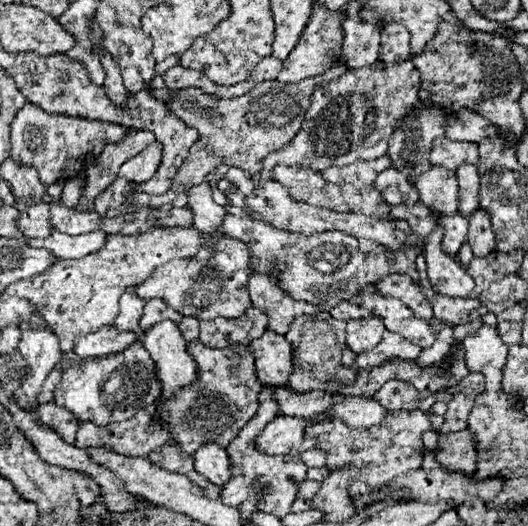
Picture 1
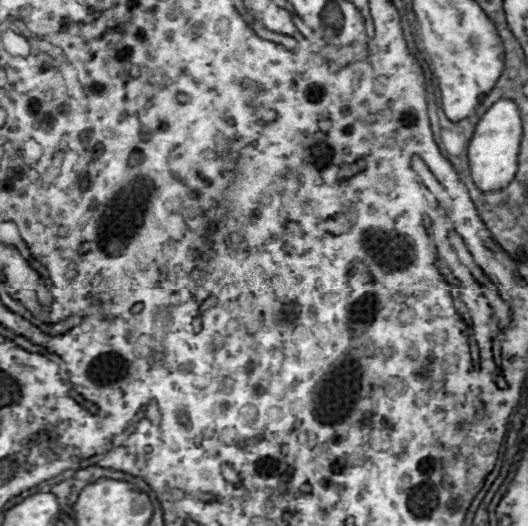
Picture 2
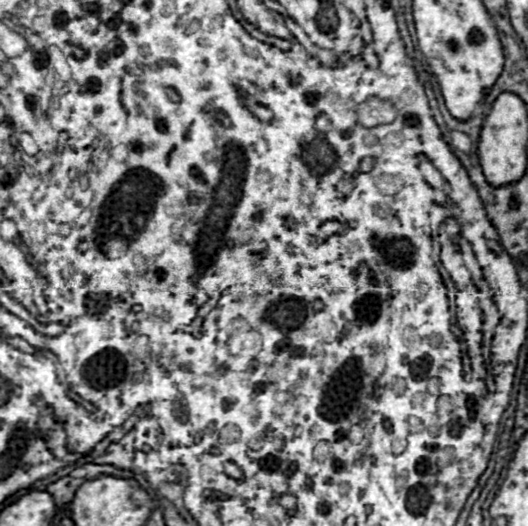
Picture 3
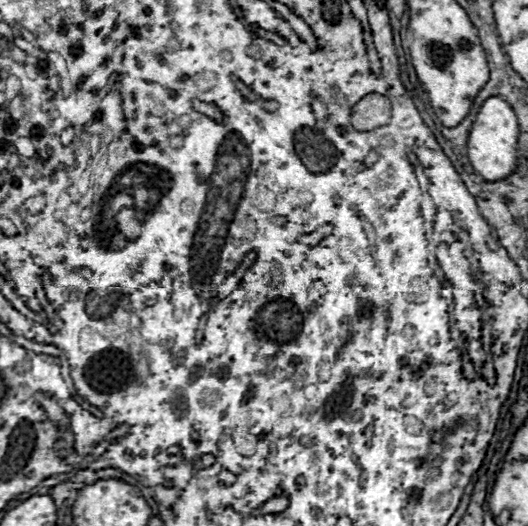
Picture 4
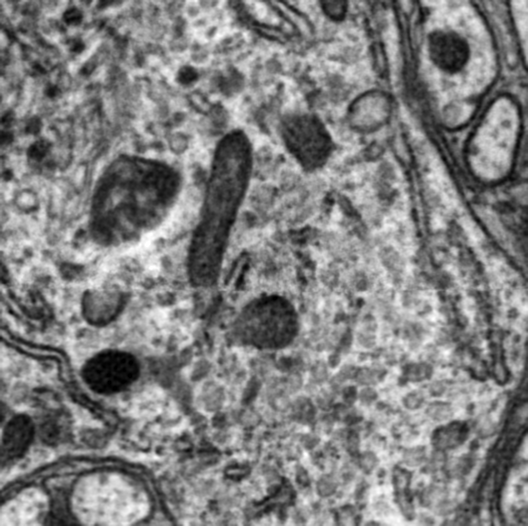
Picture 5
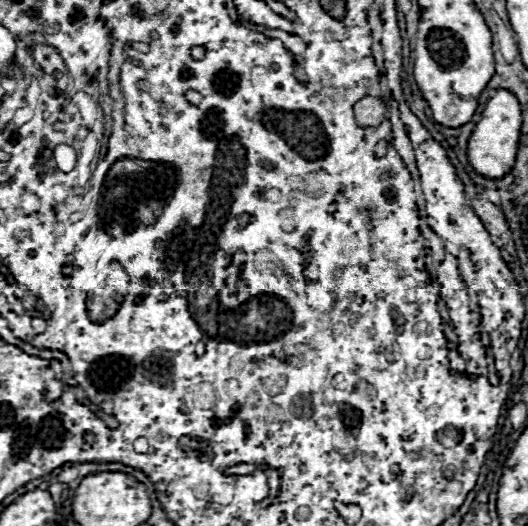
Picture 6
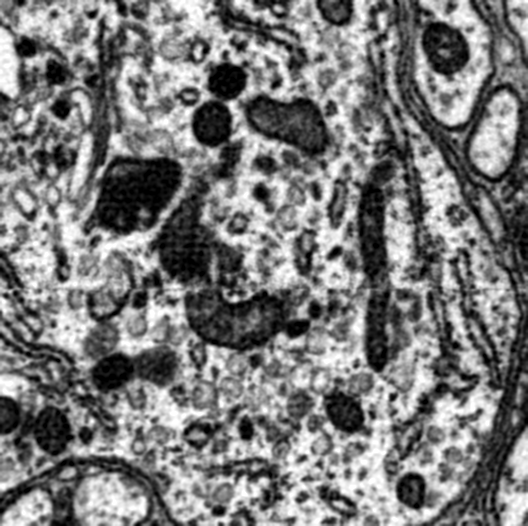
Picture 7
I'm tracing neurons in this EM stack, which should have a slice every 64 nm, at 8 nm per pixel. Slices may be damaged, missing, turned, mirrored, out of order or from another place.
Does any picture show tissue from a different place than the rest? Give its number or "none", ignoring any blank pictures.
1

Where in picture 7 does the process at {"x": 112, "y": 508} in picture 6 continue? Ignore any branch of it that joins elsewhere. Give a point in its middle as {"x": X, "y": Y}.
{"x": 108, "y": 503}

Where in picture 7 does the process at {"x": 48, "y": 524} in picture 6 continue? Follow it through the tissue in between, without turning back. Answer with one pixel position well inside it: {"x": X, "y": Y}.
{"x": 26, "y": 521}

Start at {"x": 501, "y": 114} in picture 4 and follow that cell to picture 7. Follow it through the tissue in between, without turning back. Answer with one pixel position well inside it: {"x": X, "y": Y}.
{"x": 492, "y": 151}

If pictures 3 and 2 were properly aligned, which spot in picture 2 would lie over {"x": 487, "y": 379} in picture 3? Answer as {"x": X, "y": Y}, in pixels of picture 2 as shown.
{"x": 496, "y": 374}

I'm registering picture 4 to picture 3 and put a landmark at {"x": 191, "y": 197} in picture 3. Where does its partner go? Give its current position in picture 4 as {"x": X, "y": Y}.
{"x": 191, "y": 192}

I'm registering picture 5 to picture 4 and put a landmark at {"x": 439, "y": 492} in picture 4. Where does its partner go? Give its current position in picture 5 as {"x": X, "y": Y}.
{"x": 447, "y": 494}

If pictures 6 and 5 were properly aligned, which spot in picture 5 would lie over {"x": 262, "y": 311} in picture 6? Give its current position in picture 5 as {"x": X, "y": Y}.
{"x": 263, "y": 314}

